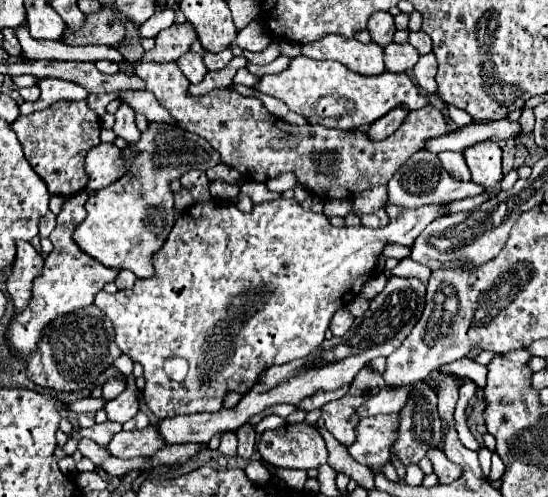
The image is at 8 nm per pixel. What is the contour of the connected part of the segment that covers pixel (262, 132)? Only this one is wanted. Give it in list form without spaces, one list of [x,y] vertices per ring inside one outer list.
[[[18,27],[16,37],[28,59],[66,59],[90,63],[108,59],[124,67],[126,63],[134,63],[134,73],[146,83],[146,89],[156,95],[158,103],[170,111],[174,121],[182,129],[204,137],[220,153],[220,163],[240,171],[244,181],[266,183],[268,179],[274,179],[282,173],[294,173],[302,189],[310,191],[312,187],[312,193],[322,197],[324,201],[352,199],[370,187],[386,185],[392,179],[392,175],[400,169],[400,165],[424,147],[426,139],[448,133],[444,115],[432,105],[426,105],[418,111],[410,111],[404,123],[382,141],[370,139],[364,131],[342,131],[328,129],[322,125],[292,127],[292,123],[270,113],[260,99],[244,97],[228,87],[214,89],[208,95],[190,95],[190,81],[184,77],[176,63],[158,65],[126,61],[118,49],[108,45],[72,47],[62,41],[36,41],[30,37],[26,27]]]

